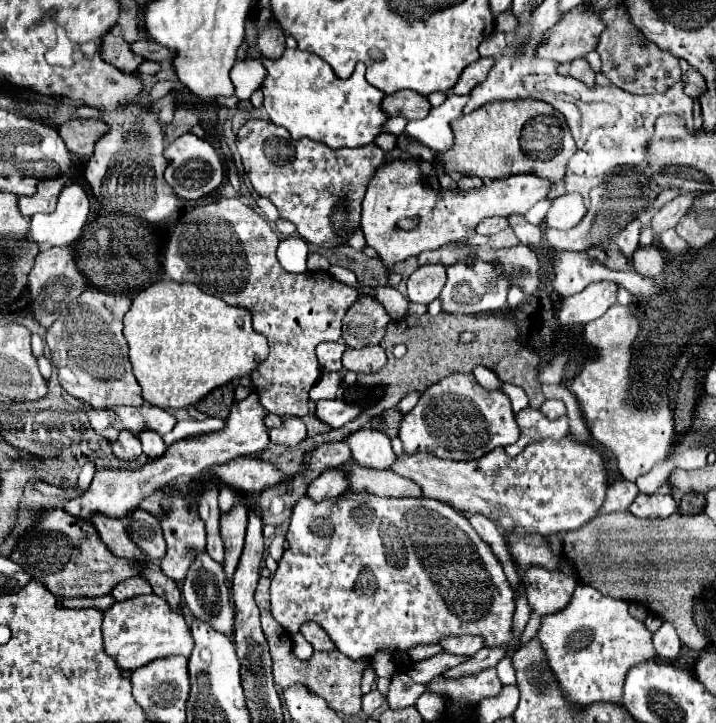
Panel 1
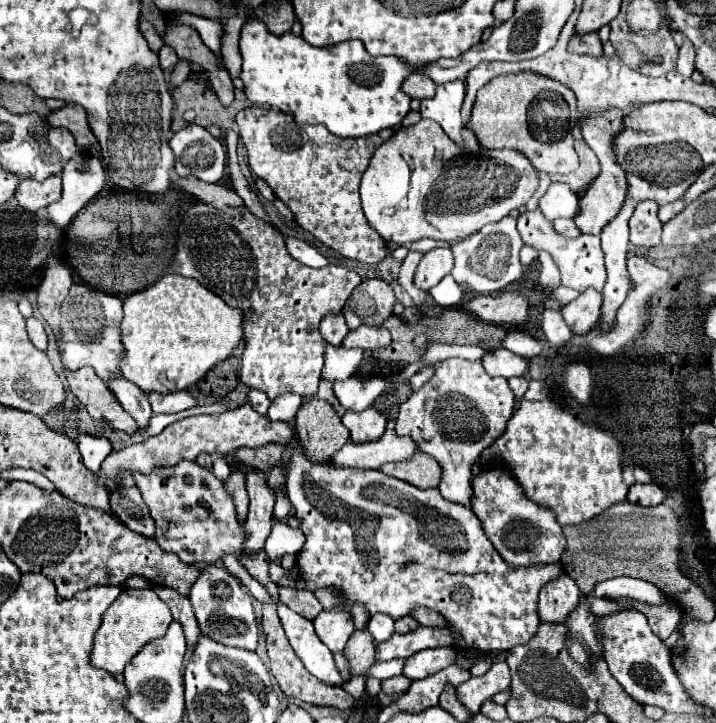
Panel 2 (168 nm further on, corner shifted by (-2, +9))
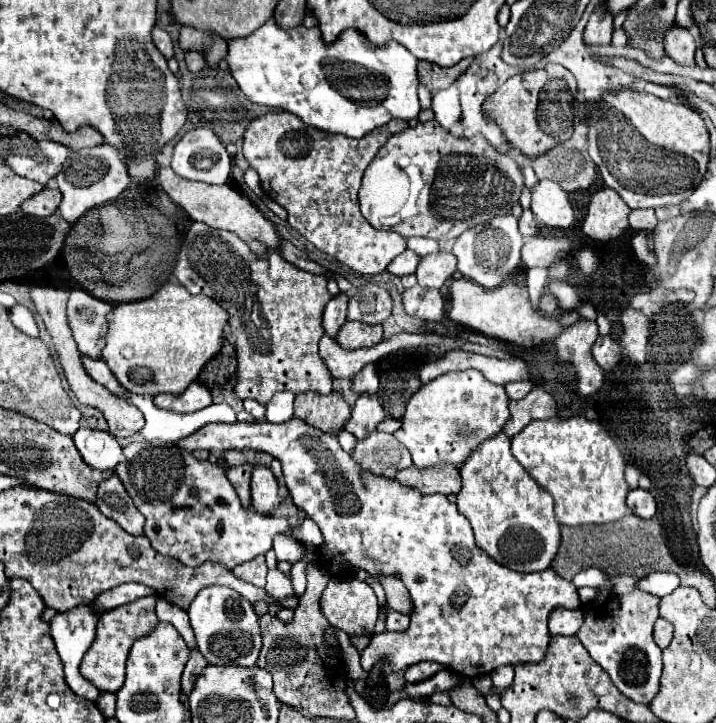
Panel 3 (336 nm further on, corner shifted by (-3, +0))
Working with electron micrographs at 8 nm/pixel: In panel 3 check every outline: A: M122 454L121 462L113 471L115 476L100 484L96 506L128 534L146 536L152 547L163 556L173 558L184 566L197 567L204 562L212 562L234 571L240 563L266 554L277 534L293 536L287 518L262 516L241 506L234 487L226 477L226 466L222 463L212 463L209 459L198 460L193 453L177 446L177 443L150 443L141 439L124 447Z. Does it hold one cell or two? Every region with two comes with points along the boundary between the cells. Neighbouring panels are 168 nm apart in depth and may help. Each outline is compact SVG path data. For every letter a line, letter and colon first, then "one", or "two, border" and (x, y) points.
A: two, border (115, 474), (124, 486), (133, 504), (143, 516), (143, 534)

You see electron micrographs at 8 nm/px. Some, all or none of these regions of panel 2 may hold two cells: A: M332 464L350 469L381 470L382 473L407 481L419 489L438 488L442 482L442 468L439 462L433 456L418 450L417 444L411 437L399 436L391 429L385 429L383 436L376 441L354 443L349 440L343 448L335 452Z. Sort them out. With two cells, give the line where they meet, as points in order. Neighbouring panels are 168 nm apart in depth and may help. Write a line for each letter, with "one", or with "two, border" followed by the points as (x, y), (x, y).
A: two, border (418, 451), (402, 460), (389, 461), (380, 469)

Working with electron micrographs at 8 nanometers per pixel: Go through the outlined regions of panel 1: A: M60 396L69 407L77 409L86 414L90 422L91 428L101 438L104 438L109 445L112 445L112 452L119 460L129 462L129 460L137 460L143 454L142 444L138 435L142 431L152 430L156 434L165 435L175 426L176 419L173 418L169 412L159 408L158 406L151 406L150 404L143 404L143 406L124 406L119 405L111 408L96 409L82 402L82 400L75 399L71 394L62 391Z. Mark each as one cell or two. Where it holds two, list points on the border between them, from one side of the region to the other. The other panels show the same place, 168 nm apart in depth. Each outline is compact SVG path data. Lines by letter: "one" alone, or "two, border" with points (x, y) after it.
A: two, border (137, 437), (127, 430), (123, 430), (116, 437), (112, 445)

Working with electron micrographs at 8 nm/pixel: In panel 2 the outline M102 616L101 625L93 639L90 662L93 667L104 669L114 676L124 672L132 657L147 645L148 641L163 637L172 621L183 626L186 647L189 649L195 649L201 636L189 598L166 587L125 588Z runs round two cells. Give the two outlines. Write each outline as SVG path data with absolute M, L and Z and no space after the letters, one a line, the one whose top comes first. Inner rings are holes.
M154 586L125 588L102 616L101 625L93 639L90 662L93 667L104 669L114 676L124 672L132 657L147 645L148 641L163 637L169 624L174 621L169 606L158 597Z
M154 586L154 589L161 601L169 606L174 621L183 626L186 647L194 650L199 641L199 636L201 636L201 631L189 598L184 597L183 594L174 589L157 586Z

